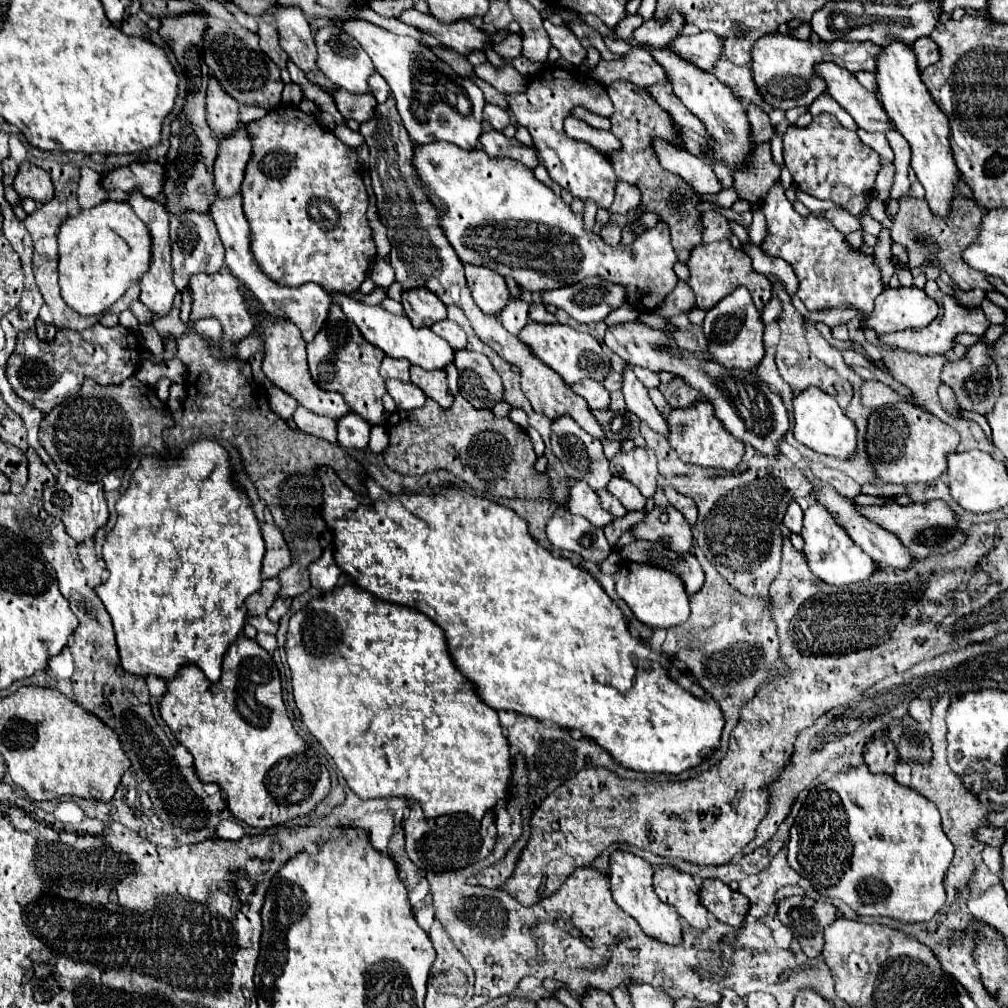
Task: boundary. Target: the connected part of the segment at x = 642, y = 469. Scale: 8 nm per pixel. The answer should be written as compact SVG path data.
M648 446L618 452L610 460L610 472L612 476L620 476L636 484L636 488L642 492L644 498L654 496L658 484L658 470L656 470L656 456Z

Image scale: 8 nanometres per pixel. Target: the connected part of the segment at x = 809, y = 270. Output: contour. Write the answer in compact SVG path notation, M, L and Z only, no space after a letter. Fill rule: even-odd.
M780 180L768 190L762 210L766 216L768 234L760 248L768 256L784 258L794 268L800 284L796 296L806 304L808 310L852 308L858 312L870 312L874 308L874 298L886 286L872 256L854 248L846 236L830 224L830 220L798 216L792 208L792 202L784 194Z

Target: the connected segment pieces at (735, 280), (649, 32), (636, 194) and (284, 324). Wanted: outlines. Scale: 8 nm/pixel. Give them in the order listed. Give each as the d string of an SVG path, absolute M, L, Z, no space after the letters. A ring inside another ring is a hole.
M730 240L724 242L712 242L712 244L698 244L688 258L688 268L690 268L690 278L688 284L696 294L696 308L710 310L716 306L726 294L736 290L738 286L746 286L754 298L754 304L758 310L764 308L768 298L772 298L772 284L764 274L758 274L752 268L752 260L748 254L742 250L736 250Z
M672 12L672 16L668 16L666 22L650 18L646 20L636 32L634 32L634 40L638 44L652 44L656 48L668 46L682 30L684 26L684 16L678 16L680 12Z
M616 182L616 198L610 206L610 212L618 212L624 214L632 208L636 208L640 204L640 190L634 184L624 184L624 182Z
M262 314L260 326L262 326L262 340L266 344L266 356L262 362L262 370L278 388L282 388L290 396L294 396L300 406L308 408L310 412L316 412L318 416L330 416L334 420L340 420L342 416L352 412L338 392L324 392L322 388L318 388L314 384L314 380L308 372L308 364L306 364L306 342L300 336L300 330L296 326L292 326L292 322L280 320L280 318L276 320L268 314Z

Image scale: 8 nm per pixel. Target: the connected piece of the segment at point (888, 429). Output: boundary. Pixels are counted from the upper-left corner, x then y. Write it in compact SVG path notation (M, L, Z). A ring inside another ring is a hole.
M898 400L894 404L880 406L870 414L866 442L880 482L910 484L940 478L946 472L946 456L956 452L960 434L928 410Z

